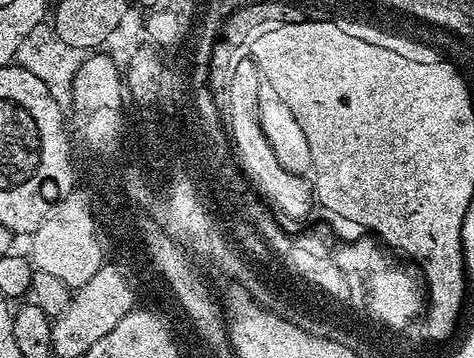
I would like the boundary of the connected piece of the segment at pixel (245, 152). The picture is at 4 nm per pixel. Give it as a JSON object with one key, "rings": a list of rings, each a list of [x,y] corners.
{"rings":[[[245,61],[245,65],[237,65],[237,77],[233,77],[233,89],[229,89],[229,119],[225,122],[232,152],[235,154],[235,160],[240,166],[241,172],[248,178],[249,184],[261,201],[266,206],[270,205],[275,212],[282,213],[283,216],[290,217],[293,221],[301,221],[308,213],[314,212],[313,188],[307,177],[300,177],[287,171],[287,167],[283,167],[283,163],[279,163],[279,155],[275,151],[271,151],[271,143],[267,143],[267,136],[263,133],[263,127],[260,126],[259,87],[261,79],[257,75],[257,69],[253,69],[253,65],[249,65],[249,61]]]}

